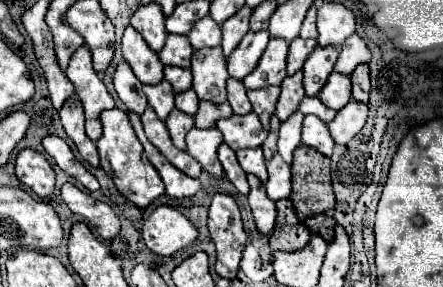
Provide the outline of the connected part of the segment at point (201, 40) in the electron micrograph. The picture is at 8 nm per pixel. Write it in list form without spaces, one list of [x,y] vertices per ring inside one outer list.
[[[203,17],[201,21],[197,21],[193,25],[187,39],[193,49],[217,47],[217,45],[221,45],[221,27],[211,17]]]

